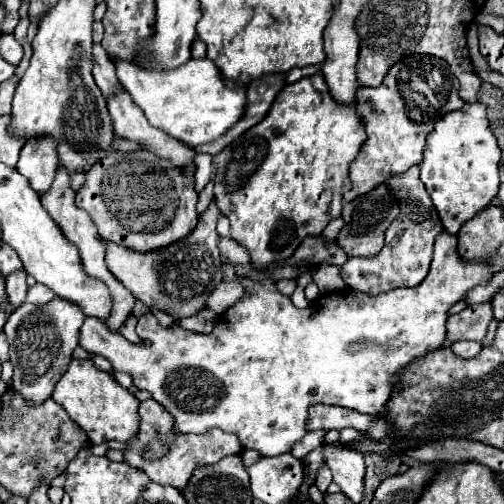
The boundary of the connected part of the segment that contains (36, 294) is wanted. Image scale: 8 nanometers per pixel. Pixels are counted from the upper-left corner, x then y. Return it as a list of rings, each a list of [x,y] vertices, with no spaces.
[[[38,283],[34,287],[30,287],[28,295],[26,295],[26,303],[32,303],[32,305],[46,305],[46,303],[50,303],[50,299],[54,299],[54,293]]]

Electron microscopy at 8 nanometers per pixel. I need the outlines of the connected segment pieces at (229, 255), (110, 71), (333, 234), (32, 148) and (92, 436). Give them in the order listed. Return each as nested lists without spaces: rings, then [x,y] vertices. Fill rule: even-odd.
[[[220,237],[218,247],[220,247],[220,253],[222,253],[226,259],[230,259],[230,261],[234,261],[234,263],[240,263],[240,265],[250,265],[250,267],[254,267],[254,265],[250,263],[248,251],[246,251],[242,245],[238,245],[236,241],[232,241],[230,237]]]
[[[94,45],[94,49],[92,49],[92,61],[94,61],[92,75],[96,79],[96,85],[100,87],[100,91],[104,93],[104,97],[114,95],[120,89],[120,81],[116,77],[116,67],[114,67],[112,59],[108,57],[108,53],[104,51],[102,45]]]
[[[340,216],[338,219],[333,219],[327,225],[326,229],[324,229],[322,236],[323,238],[329,242],[328,240],[335,240],[340,232],[340,229],[344,226],[343,217]]]
[[[34,137],[24,143],[16,169],[30,181],[36,193],[50,189],[58,169],[58,141],[54,137]]]
[[[72,359],[68,371],[58,381],[52,399],[56,403],[60,403],[66,409],[66,413],[70,415],[70,419],[86,431],[88,441],[92,445],[106,443],[106,441],[132,441],[138,435],[140,401],[132,393],[122,389],[114,381],[112,373],[104,373],[104,371],[96,369],[94,361]]]

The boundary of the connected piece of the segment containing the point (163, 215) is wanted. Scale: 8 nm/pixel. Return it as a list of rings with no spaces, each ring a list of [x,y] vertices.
[[[148,151],[108,153],[88,173],[82,189],[76,191],[76,205],[86,209],[98,233],[138,253],[166,247],[186,237],[198,223],[198,191],[186,189],[186,179],[170,161]]]

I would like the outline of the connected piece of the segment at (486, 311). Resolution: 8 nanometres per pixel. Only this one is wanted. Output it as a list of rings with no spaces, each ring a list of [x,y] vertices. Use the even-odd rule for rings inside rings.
[[[488,303],[470,305],[458,315],[450,315],[446,321],[446,339],[450,343],[470,339],[470,341],[482,341],[488,329],[488,323],[492,321],[492,307]]]

